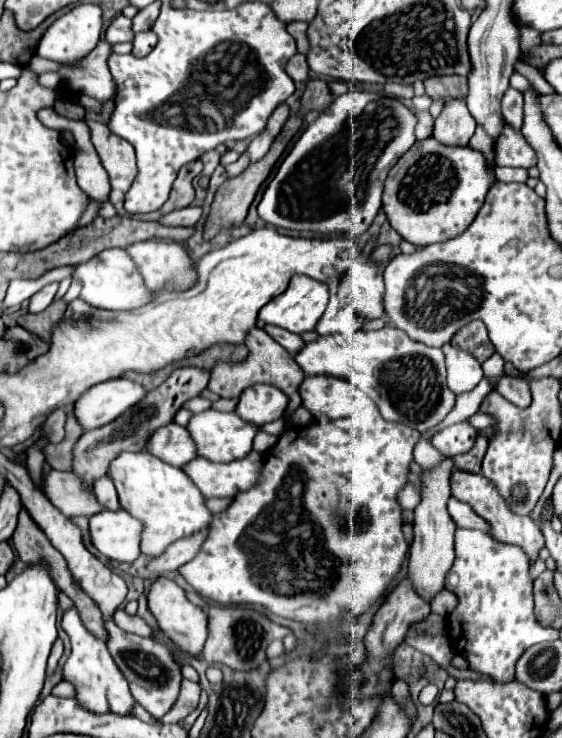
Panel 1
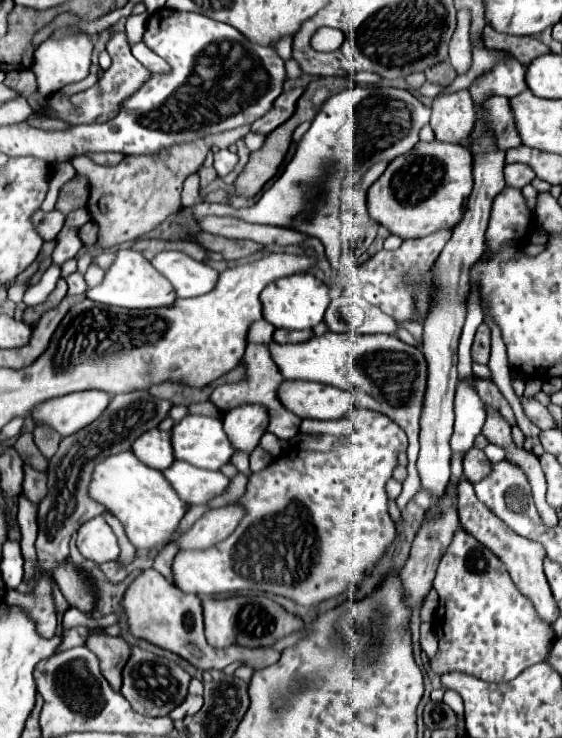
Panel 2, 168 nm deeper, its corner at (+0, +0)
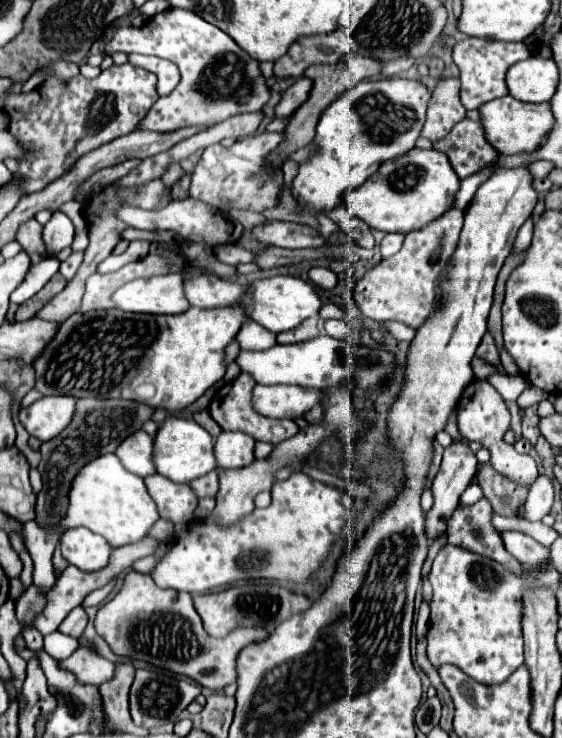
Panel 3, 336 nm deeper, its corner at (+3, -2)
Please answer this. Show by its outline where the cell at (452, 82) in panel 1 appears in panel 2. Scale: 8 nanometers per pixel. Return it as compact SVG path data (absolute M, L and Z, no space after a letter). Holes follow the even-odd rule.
M442 61L442 63L436 63L434 67L426 69L426 79L432 83L438 83L438 85L450 85L456 79L456 75L458 73L450 65L450 61Z

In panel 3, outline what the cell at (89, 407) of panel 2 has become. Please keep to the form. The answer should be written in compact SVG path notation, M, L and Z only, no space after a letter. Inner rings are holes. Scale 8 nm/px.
M41 397L27 409L21 409L19 419L29 435L49 441L57 437L75 417L77 399L75 397Z

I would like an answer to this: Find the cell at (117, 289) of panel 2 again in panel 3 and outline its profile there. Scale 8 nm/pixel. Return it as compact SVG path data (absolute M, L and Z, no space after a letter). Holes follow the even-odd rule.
M177 273L133 279L119 287L111 299L117 309L131 313L183 313L189 309Z

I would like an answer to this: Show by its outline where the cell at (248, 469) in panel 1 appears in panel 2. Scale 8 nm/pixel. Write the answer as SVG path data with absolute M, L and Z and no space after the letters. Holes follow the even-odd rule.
M174 461L164 471L164 475L168 483L174 487L174 491L178 491L178 497L182 497L188 505L208 503L230 483L230 479L220 471L198 469L180 461Z

